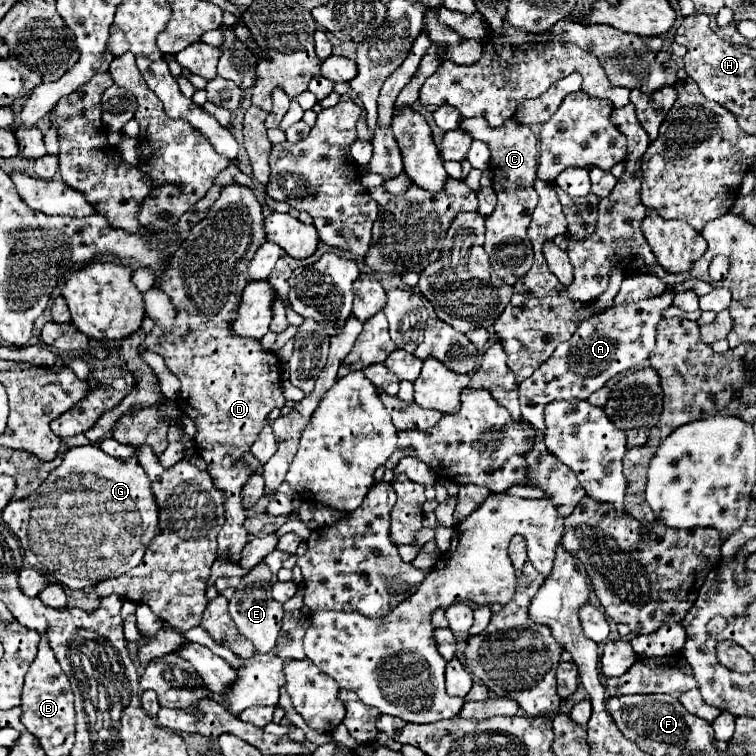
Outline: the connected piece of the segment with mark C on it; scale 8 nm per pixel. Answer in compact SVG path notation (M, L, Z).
M463 118L461 128L465 128L473 140L483 140L491 148L491 172L493 190L497 192L497 208L487 220L485 232L485 252L489 254L495 274L505 280L505 284L515 284L523 274L529 272L533 262L533 248L527 238L527 226L537 206L537 192L533 188L537 172L537 138L529 126L515 120L507 120L499 128L489 128L485 118Z

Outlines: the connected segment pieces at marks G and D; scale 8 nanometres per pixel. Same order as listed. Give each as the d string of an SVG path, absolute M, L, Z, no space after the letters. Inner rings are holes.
M95 444L69 448L63 456L63 462L49 472L41 488L27 498L11 500L1 512L1 518L19 538L27 562L43 576L49 576L71 590L85 590L87 586L95 586L105 578L119 576L139 564L139 546L143 552L149 540L157 534L159 522L149 478L139 468L139 462L113 460Z
M241 184L225 186L207 216L177 246L165 280L159 284L177 308L177 324L169 332L157 332L153 328L139 346L139 350L149 348L161 354L167 368L181 380L177 402L197 426L195 446L199 456L207 462L207 472L217 488L229 492L217 554L219 558L227 556L231 564L241 562L241 550L249 536L243 528L245 510L241 506L241 488L251 470L237 460L257 440L265 416L285 404L281 394L281 360L277 354L263 350L259 340L233 332L241 292L249 282L249 264L265 242L261 224L263 212L255 192Z

